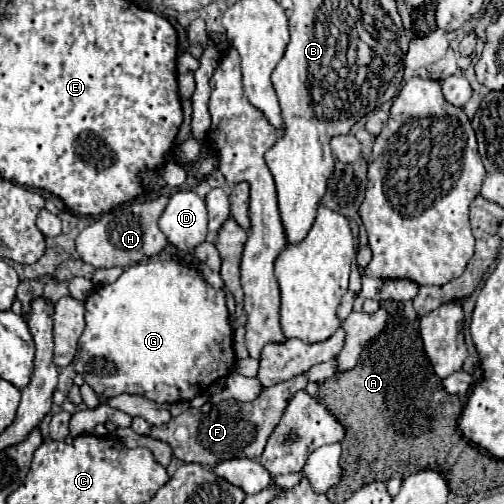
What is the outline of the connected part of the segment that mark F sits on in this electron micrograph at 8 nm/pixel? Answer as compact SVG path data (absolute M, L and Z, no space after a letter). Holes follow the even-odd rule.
M299 374L283 384L275 384L271 388L265 388L255 400L251 402L237 402L237 400L223 400L217 404L207 402L201 408L189 408L177 418L171 418L167 424L151 426L143 418L133 418L131 428L139 434L149 434L153 438L159 438L167 442L173 450L173 454L181 462L199 462L203 466L215 468L223 460L231 458L251 458L259 460L269 434L273 432L275 424L279 422L279 416L283 414L283 408L287 406L287 400L293 392L307 386L307 374ZM181 428L181 438L177 436L177 430Z

